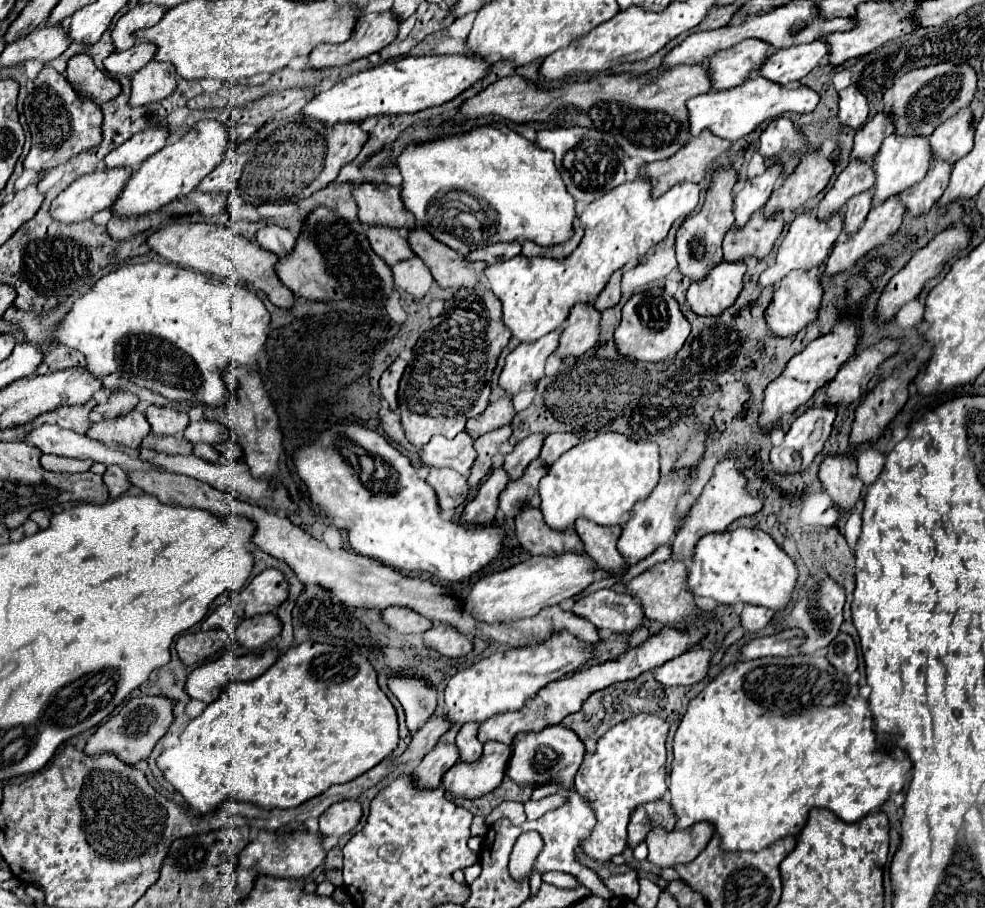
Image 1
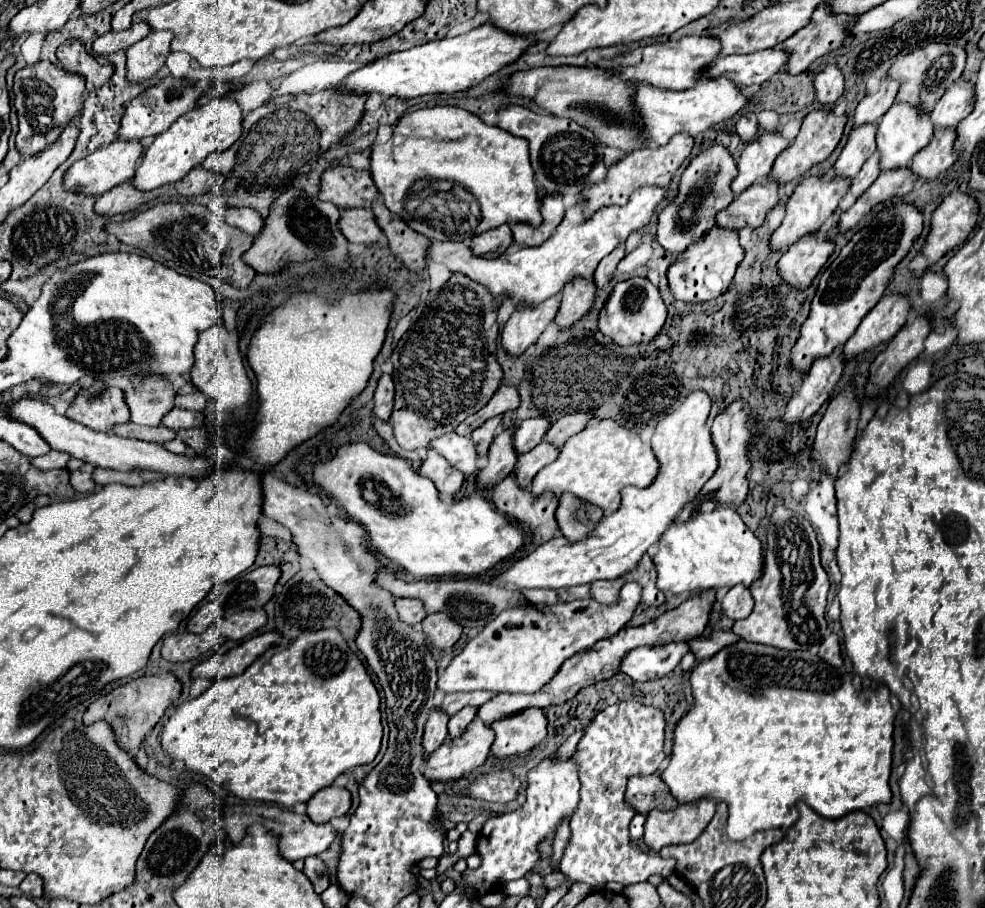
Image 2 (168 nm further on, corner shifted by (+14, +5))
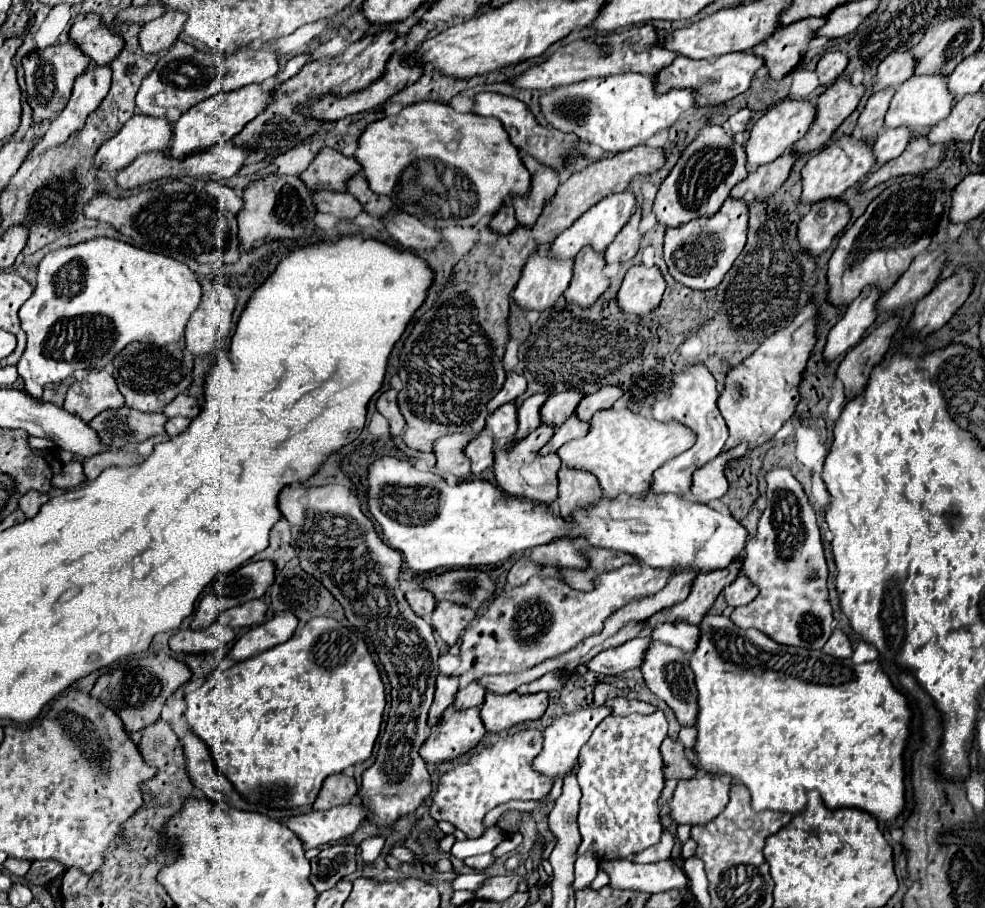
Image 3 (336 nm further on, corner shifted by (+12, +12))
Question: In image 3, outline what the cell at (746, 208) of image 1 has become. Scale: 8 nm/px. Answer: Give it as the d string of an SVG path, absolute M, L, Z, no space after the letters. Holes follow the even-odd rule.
M786 98L784 102L770 108L754 124L754 128L750 130L750 138L748 138L748 144L746 144L746 154L748 154L746 168L748 168L748 172L756 170L762 164L768 164L768 162L776 160L778 156L782 156L782 152L786 148L790 148L794 142L798 142L806 134L806 130L810 128L810 124L814 120L814 114L816 114L816 106L812 102L806 102L806 100L790 100L790 98Z

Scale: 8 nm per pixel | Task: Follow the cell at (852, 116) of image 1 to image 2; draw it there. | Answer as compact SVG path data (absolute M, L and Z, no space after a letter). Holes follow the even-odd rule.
M826 65L818 73L818 79L814 79L814 87L816 87L816 99L824 105L830 105L838 101L844 93L844 75L836 65Z

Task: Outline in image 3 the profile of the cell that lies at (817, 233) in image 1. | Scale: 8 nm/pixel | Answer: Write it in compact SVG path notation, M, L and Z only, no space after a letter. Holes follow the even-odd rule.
M844 136L824 148L820 154L812 156L802 168L802 204L816 204L826 198L840 198L844 190L854 186L864 178L870 168L874 168L874 156L870 156L870 144L858 140L856 136Z

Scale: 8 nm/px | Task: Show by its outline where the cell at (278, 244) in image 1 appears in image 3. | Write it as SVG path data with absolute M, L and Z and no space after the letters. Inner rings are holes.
M208 182L206 188L208 188L208 192L210 192L228 212L238 214L238 212L244 208L244 200L242 200L232 188L228 188L228 186L220 184L220 182Z

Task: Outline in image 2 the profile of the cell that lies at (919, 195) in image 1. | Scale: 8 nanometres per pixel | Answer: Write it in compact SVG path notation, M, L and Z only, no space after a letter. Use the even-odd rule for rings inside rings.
M936 129L928 147L924 147L920 155L914 155L910 169L920 179L938 177L956 163L956 151L952 151L954 141L956 141L956 129Z

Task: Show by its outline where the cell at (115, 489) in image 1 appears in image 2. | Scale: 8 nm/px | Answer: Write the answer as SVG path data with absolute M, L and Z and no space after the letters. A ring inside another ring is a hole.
M82 465L80 469L76 469L70 475L70 485L78 491L78 493L92 493L94 491L94 481L92 481L92 465Z

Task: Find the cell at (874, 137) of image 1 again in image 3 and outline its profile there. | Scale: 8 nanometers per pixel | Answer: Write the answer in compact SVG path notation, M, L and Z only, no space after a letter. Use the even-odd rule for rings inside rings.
M894 52L886 56L878 66L878 76L872 92L884 90L884 88L896 88L904 84L914 74L914 58L910 52Z

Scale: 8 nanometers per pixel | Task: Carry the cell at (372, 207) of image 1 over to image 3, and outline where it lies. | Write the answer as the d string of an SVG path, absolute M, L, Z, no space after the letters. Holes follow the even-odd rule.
M322 148L314 162L300 174L304 184L312 190L346 192L346 184L352 176L362 174L362 164L356 158L346 158L334 148Z

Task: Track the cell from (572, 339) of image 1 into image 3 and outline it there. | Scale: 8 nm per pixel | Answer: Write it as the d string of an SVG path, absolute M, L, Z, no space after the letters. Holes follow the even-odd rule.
M584 248L576 256L574 276L564 292L568 304L576 304L580 308L590 308L608 288L608 278L602 274L604 254L594 252L592 248Z

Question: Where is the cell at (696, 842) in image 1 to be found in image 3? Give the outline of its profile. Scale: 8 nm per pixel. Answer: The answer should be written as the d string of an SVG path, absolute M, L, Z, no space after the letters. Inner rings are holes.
M720 776L680 780L670 800L670 818L676 824L708 824L728 804L730 782Z

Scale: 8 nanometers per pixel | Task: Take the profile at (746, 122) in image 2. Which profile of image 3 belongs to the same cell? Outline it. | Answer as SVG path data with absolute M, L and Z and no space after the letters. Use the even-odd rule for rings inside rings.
M744 108L744 110L738 110L734 116L730 116L730 126L732 126L732 130L734 132L744 132L746 130L746 126L748 126L748 122L750 122L750 110L748 108Z

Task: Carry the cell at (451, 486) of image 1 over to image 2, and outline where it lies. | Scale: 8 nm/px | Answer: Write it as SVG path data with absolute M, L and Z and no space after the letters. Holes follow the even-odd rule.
M428 449L428 457L426 461L422 463L420 467L420 475L422 477L428 477L434 481L436 489L442 493L442 495L454 495L462 483L464 483L464 475L454 469L438 451L434 449Z

